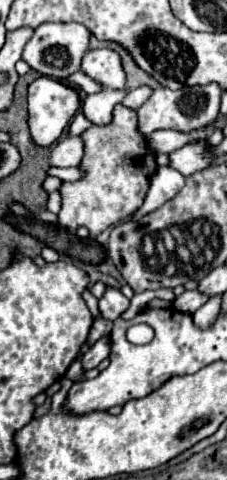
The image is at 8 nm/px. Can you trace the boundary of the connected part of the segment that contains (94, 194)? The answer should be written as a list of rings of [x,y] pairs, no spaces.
[[[124,104],[114,106],[114,118],[110,120],[110,126],[90,126],[80,134],[80,138],[84,142],[84,156],[78,164],[82,178],[76,182],[62,182],[62,208],[58,212],[58,222],[70,232],[86,226],[94,238],[108,226],[120,224],[142,206],[150,178],[154,176],[158,164],[148,140],[138,130],[136,110]]]

